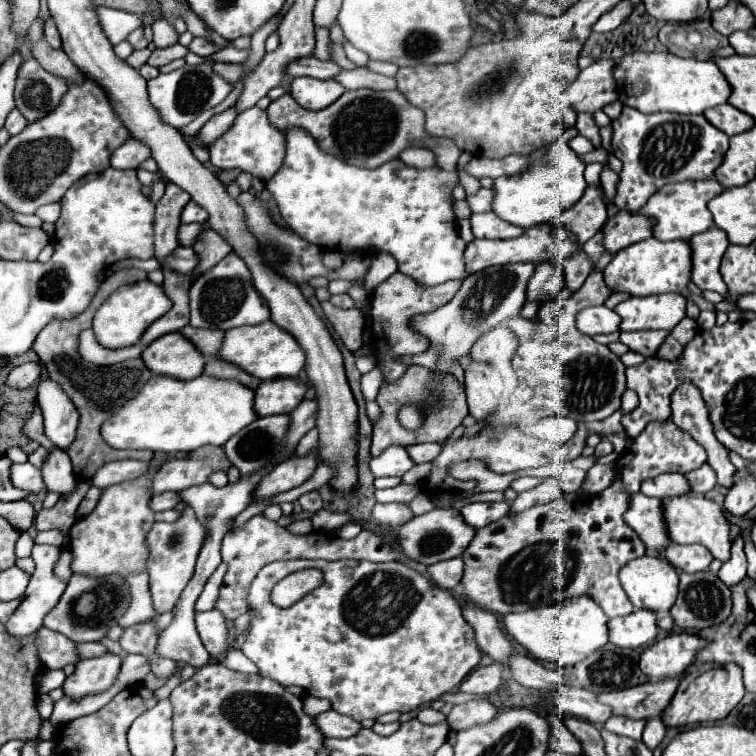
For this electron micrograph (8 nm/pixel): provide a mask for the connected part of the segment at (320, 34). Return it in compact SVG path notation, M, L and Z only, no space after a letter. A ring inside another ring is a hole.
M315 28L317 34L317 50L315 50L315 58L325 58L329 60L329 30L327 28Z

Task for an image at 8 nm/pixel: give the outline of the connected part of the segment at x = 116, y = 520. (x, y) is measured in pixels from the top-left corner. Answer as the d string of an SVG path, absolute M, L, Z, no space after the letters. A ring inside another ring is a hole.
M153 466L153 470L149 470L145 478L139 478L135 482L121 482L105 488L97 508L89 516L79 518L69 532L73 574L85 574L91 578L105 578L111 574L119 574L119 578L127 584L131 592L131 602L125 614L119 618L121 628L155 618L149 592L149 572L147 572L147 558L149 558L147 534L155 522L153 510L149 510L149 498L151 498L149 478L153 478L155 470L157 468Z

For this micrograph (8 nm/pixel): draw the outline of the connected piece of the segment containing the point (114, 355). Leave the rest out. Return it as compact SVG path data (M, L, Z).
M85 330L81 332L79 336L79 354L83 360L91 362L91 364L97 364L97 366L113 366L113 364L121 364L121 362L127 362L127 360L133 360L133 358L139 358L143 352L143 348L137 344L137 346L129 346L129 348L121 348L121 350L109 350L109 348L103 348L95 336L93 336L93 330Z

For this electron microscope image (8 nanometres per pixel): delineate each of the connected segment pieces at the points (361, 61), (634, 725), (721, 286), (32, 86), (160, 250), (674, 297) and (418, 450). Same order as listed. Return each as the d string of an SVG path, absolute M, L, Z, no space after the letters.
M343 42L343 50L345 50L345 54L347 54L347 58L351 60L351 62L355 62L355 64L359 64L359 66L365 66L367 64L367 60L369 60L369 56L365 54L365 52L361 52L361 50L357 50L355 46L351 46L351 42Z
M613 716L613 718L609 718L609 722L605 722L605 728L609 728L615 734L621 734L621 736L641 740L645 722L647 720L631 720L631 718L623 718L623 716Z
M713 226L689 238L689 246L691 246L691 282L697 284L701 290L715 290L721 296L725 296L727 286L719 274L719 262L729 246L725 232Z
M31 58L19 68L15 104L17 110L27 118L27 122L37 122L61 104L61 98L67 90L67 82L61 82L61 78L53 78L53 74L43 70L41 64Z
M167 184L165 196L155 204L155 260L163 262L177 246L177 230L179 230L179 216L191 196L175 184Z
M657 294L643 298L629 298L621 302L615 312L623 318L621 330L673 330L683 320L681 294Z
M417 444L417 446L407 446L407 454L415 464L431 462L437 454L441 452L439 444Z

